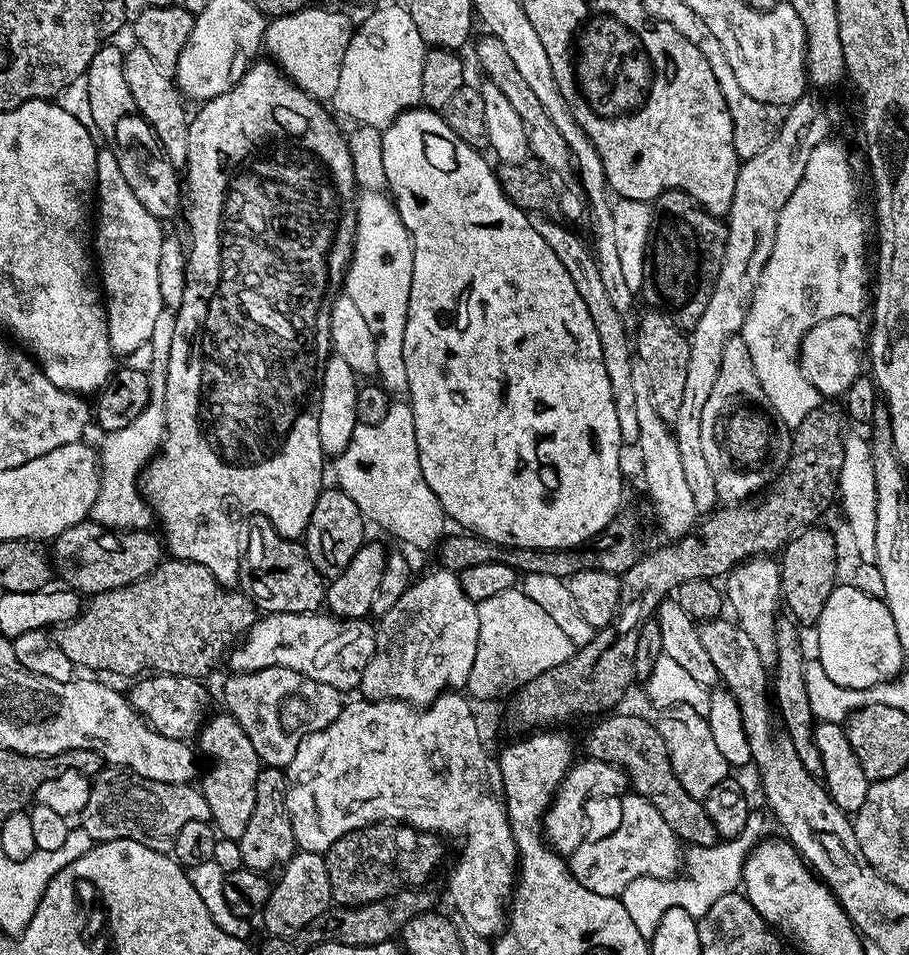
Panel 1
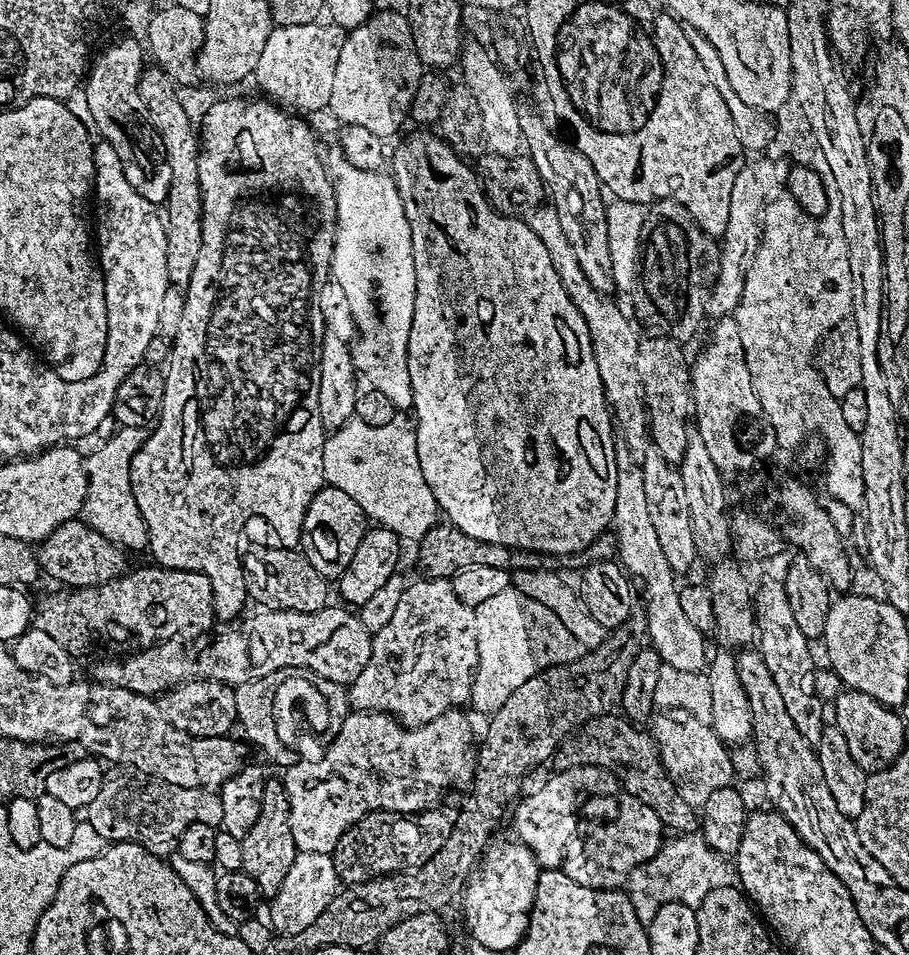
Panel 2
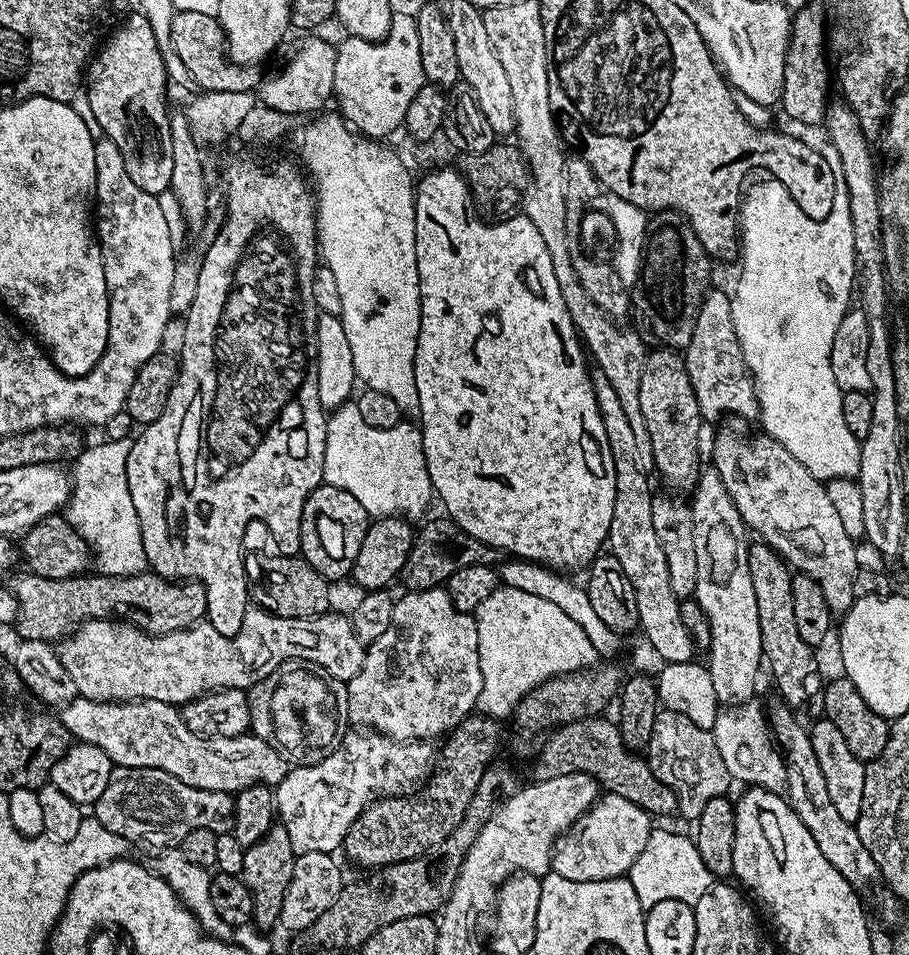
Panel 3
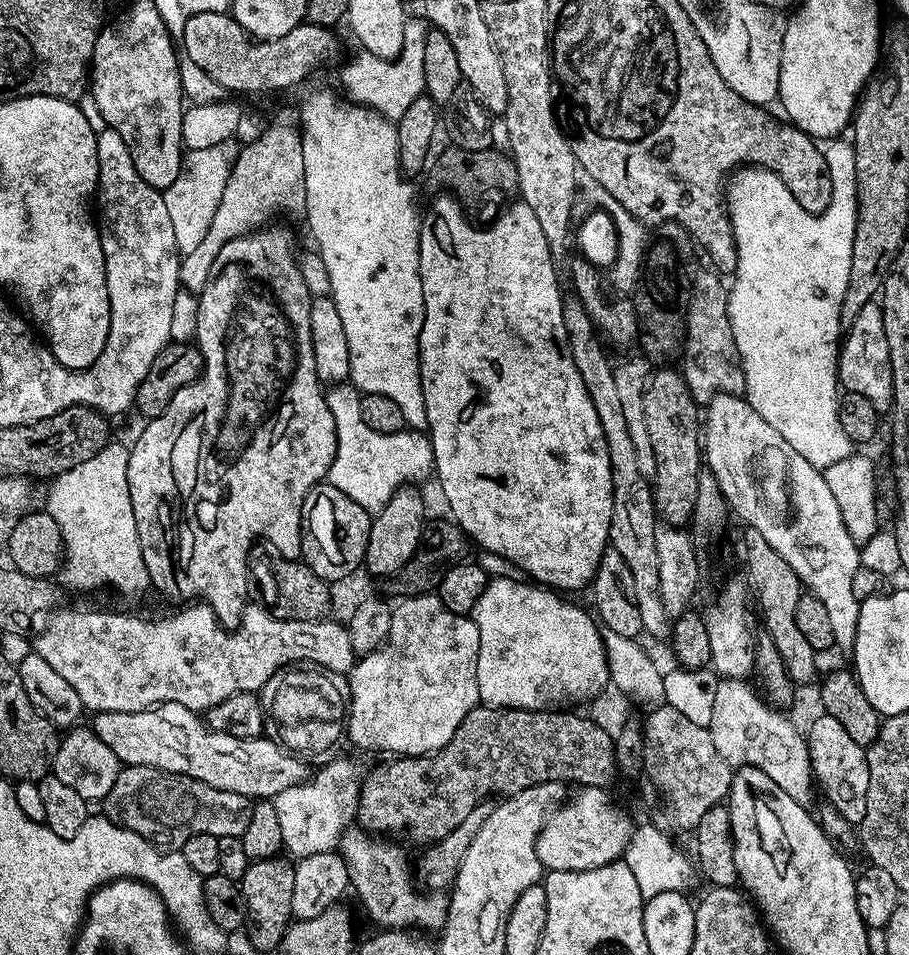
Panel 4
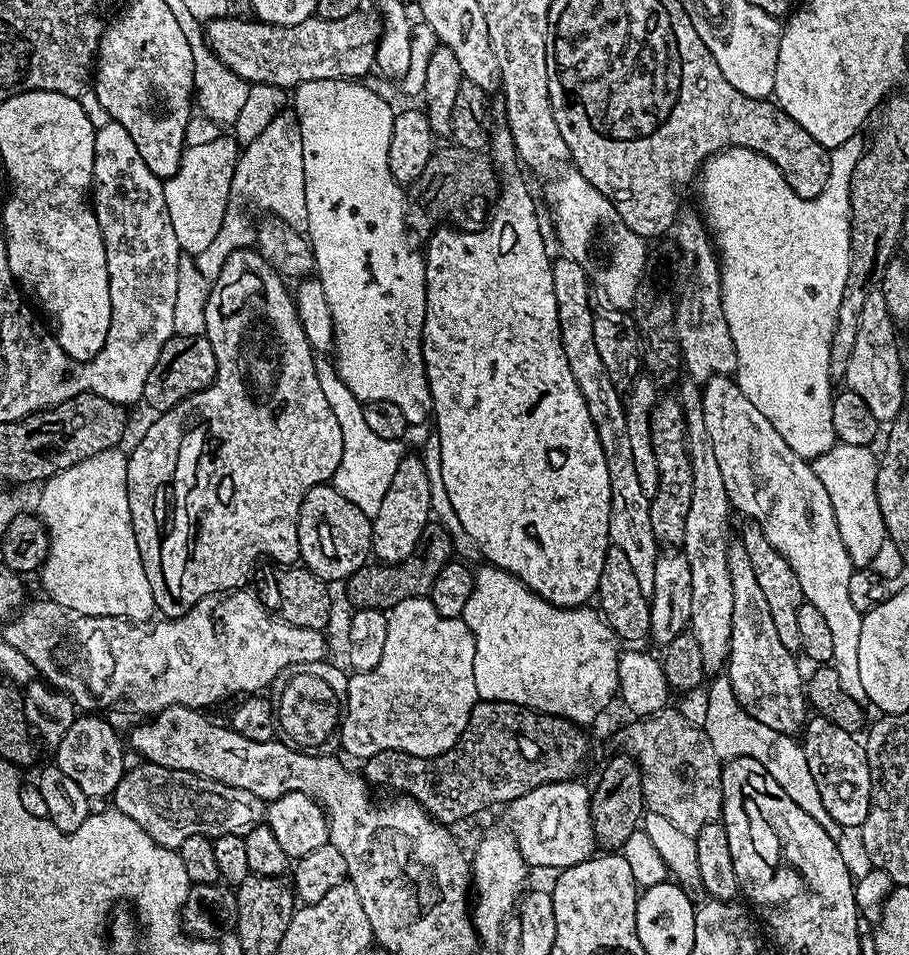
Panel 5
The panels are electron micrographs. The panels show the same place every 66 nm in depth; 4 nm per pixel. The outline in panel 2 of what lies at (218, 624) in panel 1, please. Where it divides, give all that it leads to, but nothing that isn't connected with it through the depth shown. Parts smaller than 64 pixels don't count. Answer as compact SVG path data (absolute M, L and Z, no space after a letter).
M133 567L117 579L74 588L65 593L52 592L40 601L37 599L34 604L34 627L46 630L54 642L59 642L73 654L86 651L99 636L120 636L125 632L141 640L141 645L151 646L176 637L189 642L210 631L216 614L212 605L210 578L201 572L151 567Z

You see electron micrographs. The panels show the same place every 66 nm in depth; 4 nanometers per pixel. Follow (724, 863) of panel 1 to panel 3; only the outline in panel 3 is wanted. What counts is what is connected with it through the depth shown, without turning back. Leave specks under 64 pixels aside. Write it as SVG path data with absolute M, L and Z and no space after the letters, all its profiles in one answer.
M660 826L653 829L646 846L633 862L628 879L646 910L668 900L685 901L694 906L714 882L713 874L704 864L695 841L689 835L686 837Z

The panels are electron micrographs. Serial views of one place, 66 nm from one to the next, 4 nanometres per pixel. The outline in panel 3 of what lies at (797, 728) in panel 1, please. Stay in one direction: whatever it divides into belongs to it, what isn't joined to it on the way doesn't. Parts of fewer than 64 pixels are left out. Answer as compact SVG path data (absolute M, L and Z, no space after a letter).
M749 543L750 582L754 582L754 598L758 598L758 626L762 626L764 660L772 663L772 676L781 692L783 703L793 710L808 700L808 679L816 672L816 656L813 645L807 644L798 634L798 622L794 622L794 594L792 593L793 569L783 556L769 544Z

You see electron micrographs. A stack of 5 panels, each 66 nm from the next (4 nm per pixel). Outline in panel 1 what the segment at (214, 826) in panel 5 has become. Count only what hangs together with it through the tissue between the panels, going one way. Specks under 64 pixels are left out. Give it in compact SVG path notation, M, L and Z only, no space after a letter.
M131 770L108 771L112 772L101 771L92 780L90 798L86 798L86 806L78 813L79 827L84 828L94 842L137 840L164 846L173 840L182 826L186 826L186 822L211 821L210 806L203 791L199 787L192 788L191 783L167 784L142 778Z

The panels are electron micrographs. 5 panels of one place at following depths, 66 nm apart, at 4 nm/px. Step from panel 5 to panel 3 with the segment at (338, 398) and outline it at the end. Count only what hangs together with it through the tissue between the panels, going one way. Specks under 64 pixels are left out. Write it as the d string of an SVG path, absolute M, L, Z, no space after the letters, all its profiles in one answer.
M356 402L346 403L328 416L324 483L354 494L372 518L420 516L434 500L419 427L401 422L393 429L374 429L366 424Z

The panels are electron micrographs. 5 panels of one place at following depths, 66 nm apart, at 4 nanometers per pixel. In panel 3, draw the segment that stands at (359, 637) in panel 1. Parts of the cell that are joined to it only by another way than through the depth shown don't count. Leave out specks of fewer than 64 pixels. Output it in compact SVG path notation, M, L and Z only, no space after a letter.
M252 606L242 622L242 630L238 630L236 636L223 636L220 629L210 622L193 624L191 628L179 628L173 632L154 633L144 632L120 618L88 620L59 641L58 651L62 666L66 666L70 678L74 678L77 693L85 700L153 700L183 706L219 688L252 688L290 660L305 661L347 682L358 674L358 670L362 670L366 646L358 638L351 619L347 615L339 616L335 610L310 618L286 618Z

